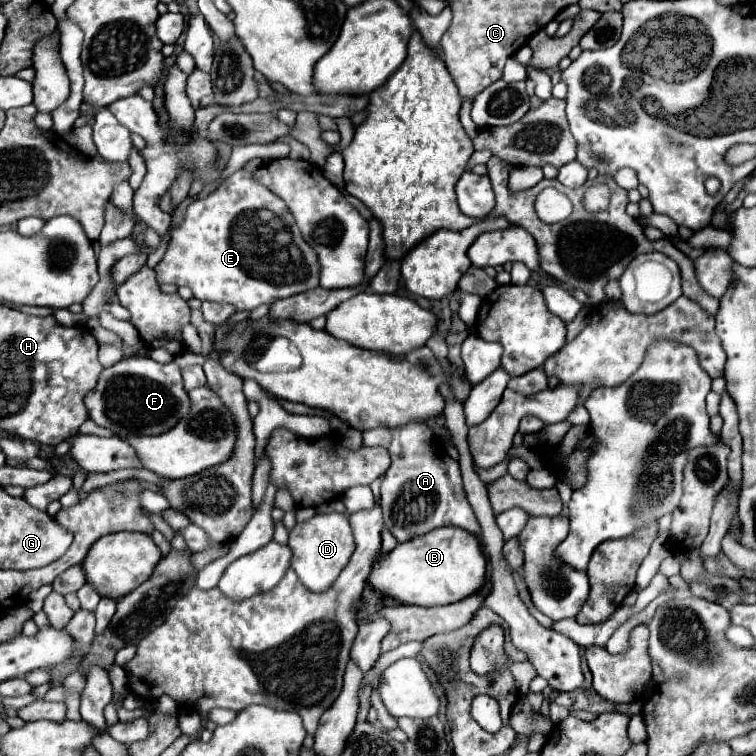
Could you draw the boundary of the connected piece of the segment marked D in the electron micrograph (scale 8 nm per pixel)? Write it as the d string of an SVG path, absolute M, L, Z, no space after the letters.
M316 512L310 520L296 524L290 530L288 546L292 548L292 568L296 570L300 582L312 592L324 592L338 578L342 568L348 564L354 552L354 534L350 526L350 516L344 512Z

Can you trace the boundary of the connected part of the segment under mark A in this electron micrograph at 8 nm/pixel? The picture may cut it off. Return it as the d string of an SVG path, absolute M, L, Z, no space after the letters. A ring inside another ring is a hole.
M414 420L414 424L406 424L406 428L372 428L370 432L362 432L362 438L364 438L364 446L384 446L390 452L392 464L382 480L380 508L384 514L386 528L394 534L394 538L398 542L412 540L414 536L422 536L424 532L430 532L440 526L458 526L472 534L480 532L480 524L466 500L464 488L462 488L462 476L460 476L458 462L440 448L438 440L434 438L434 434L426 422L418 424L418 420Z

